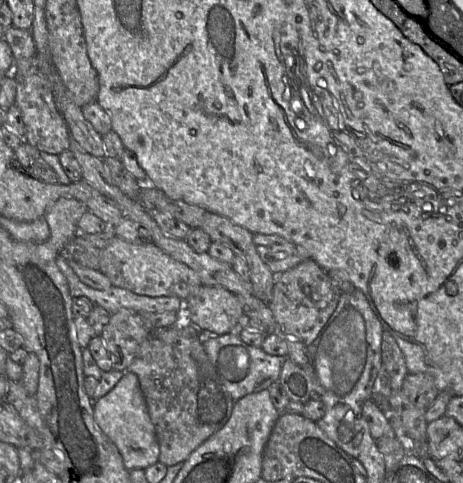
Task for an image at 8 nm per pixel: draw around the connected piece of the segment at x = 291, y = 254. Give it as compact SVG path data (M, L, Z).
M253 234L253 243L261 260L275 275L311 259L305 248L276 234Z

